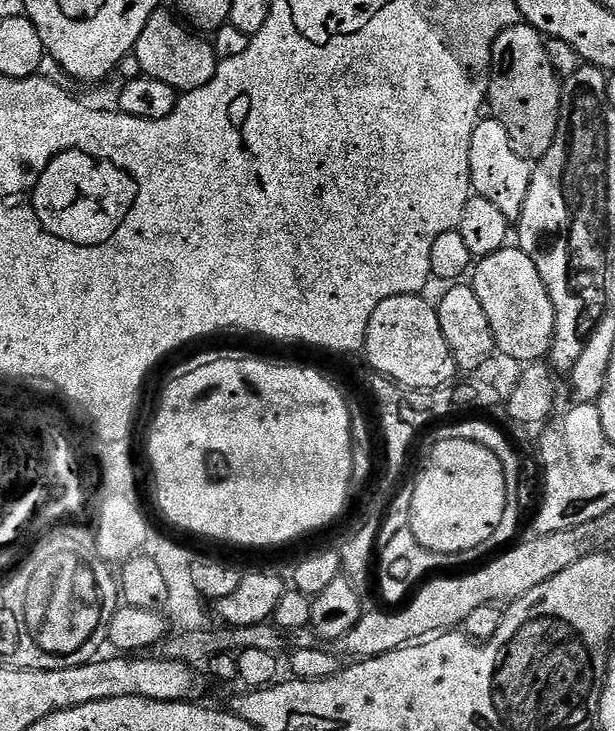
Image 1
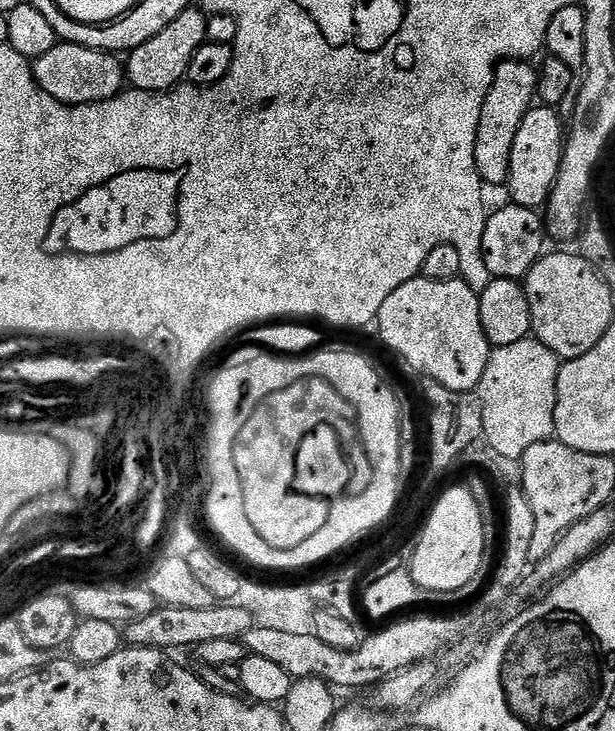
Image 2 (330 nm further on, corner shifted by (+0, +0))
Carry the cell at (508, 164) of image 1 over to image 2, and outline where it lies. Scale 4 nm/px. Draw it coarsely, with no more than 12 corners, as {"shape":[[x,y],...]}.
{"shape":[[501,60],[474,146],[485,185],[508,183],[522,118],[538,96],[538,72]]}

